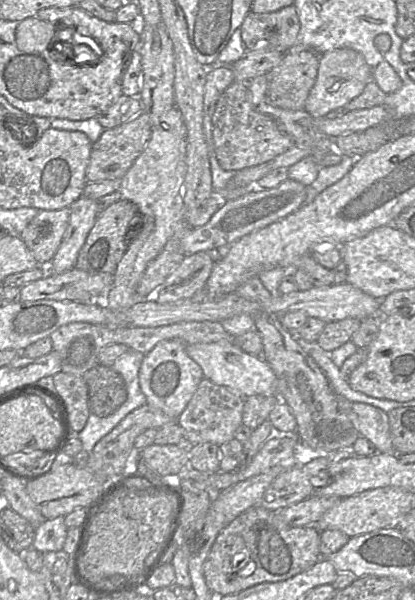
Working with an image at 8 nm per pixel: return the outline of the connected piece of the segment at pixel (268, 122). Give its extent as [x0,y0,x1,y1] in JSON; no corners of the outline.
[212,81,294,171]

